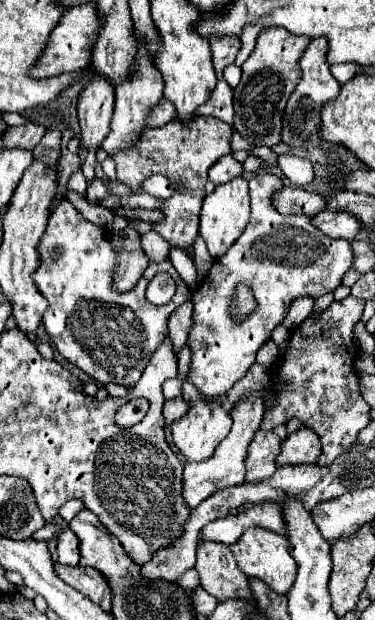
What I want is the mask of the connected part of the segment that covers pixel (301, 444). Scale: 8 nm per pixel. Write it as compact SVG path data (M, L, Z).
M299 428L289 434L289 438L281 444L281 454L277 458L277 466L295 466L295 464L315 464L321 456L319 436L309 428Z

